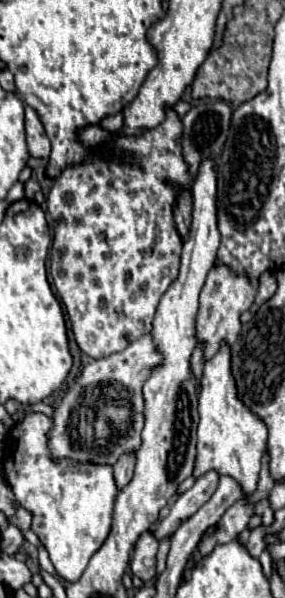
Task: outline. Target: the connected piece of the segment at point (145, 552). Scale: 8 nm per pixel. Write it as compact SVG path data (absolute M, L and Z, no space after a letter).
M144 532L142 538L138 538L134 556L130 562L130 568L134 576L138 576L142 582L152 582L156 578L156 552L158 552L158 540L152 536L152 532Z

